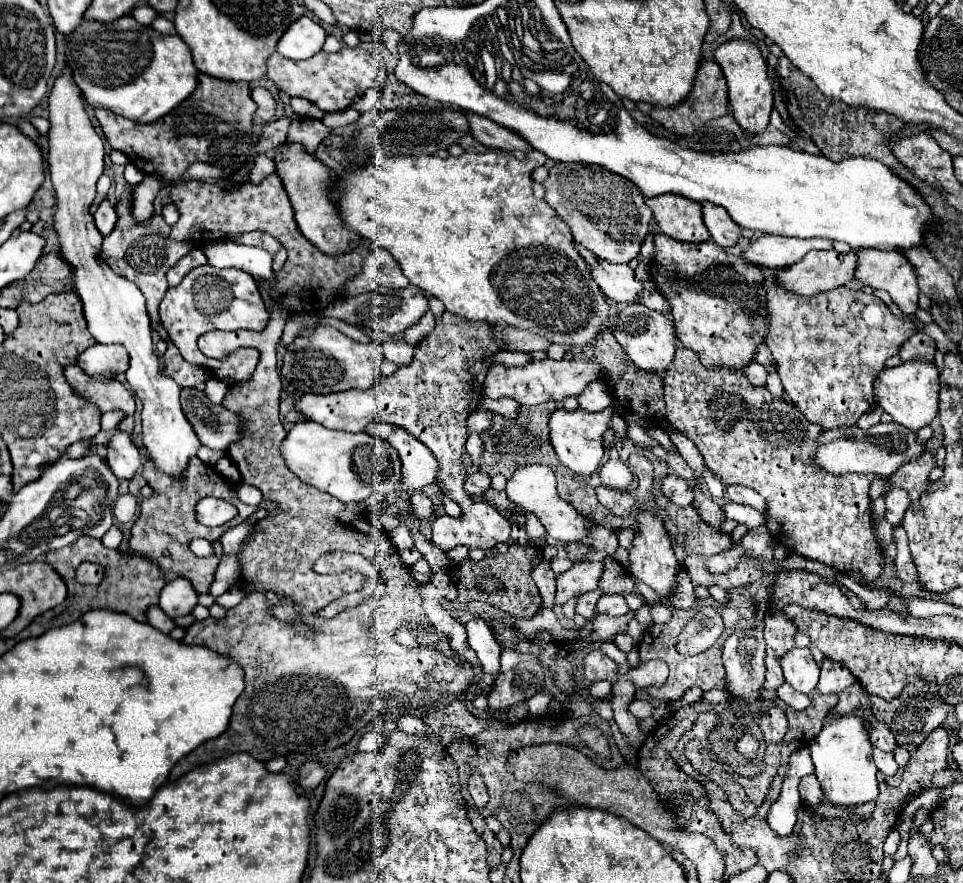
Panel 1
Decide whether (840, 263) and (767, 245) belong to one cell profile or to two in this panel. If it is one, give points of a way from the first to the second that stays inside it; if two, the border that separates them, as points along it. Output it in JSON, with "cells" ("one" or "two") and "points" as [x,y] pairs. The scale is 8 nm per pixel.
{"cells":"two","points":[[779,270],[799,262],[812,250],[829,250],[833,248]]}

